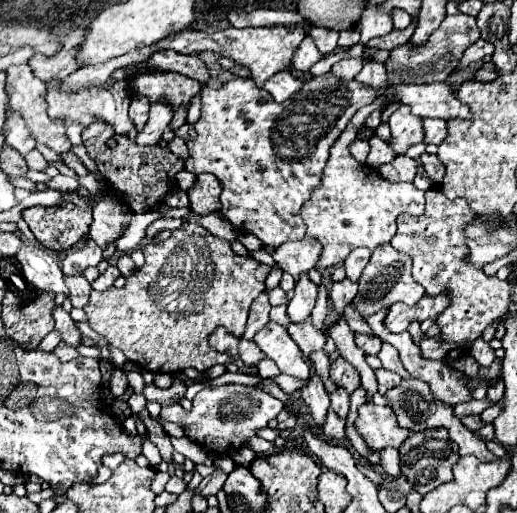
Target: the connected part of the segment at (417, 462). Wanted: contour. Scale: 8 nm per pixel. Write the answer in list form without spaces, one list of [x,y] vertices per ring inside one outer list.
[[[438,429],[412,433],[400,447],[402,473],[410,479],[410,483],[420,495],[426,495],[436,485],[450,479],[448,473],[438,473],[438,463],[442,459],[448,459],[448,455],[452,453],[452,447],[446,445],[446,451],[432,453],[428,451],[430,439],[438,439]]]

